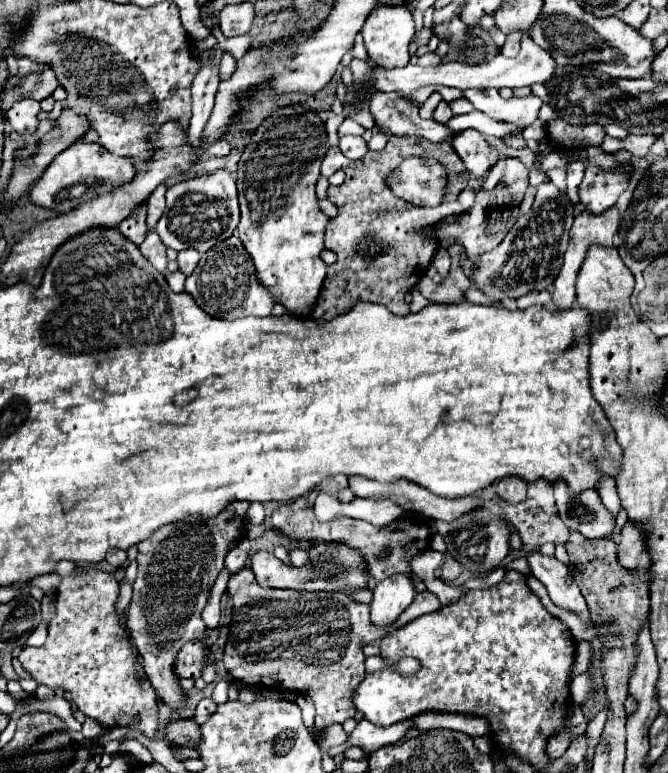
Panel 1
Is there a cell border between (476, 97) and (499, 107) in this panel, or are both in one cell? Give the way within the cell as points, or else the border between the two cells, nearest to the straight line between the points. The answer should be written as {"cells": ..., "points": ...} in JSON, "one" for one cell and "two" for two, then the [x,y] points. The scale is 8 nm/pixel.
{"cells":"one","points":[[488,103]]}

